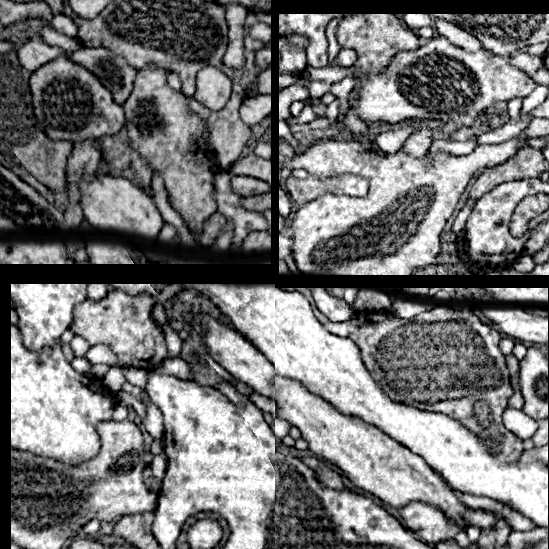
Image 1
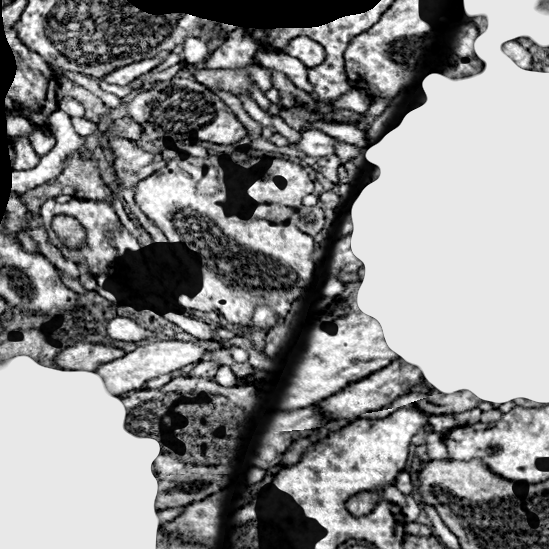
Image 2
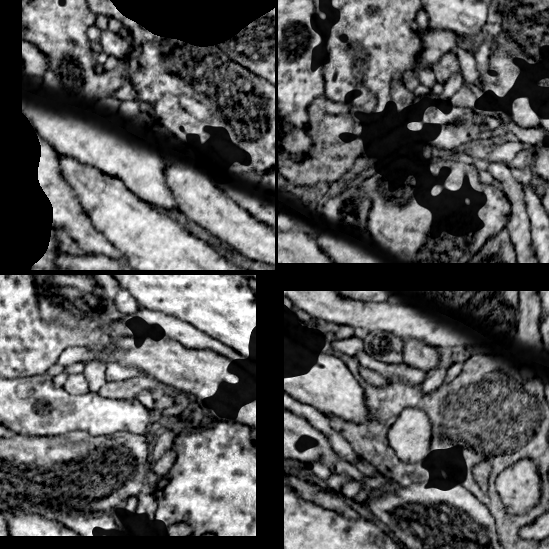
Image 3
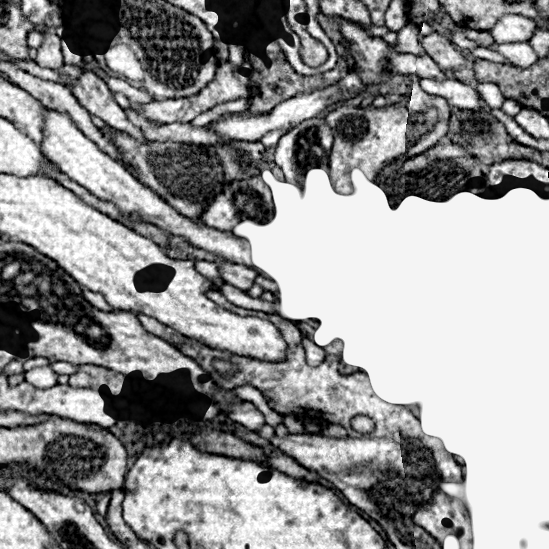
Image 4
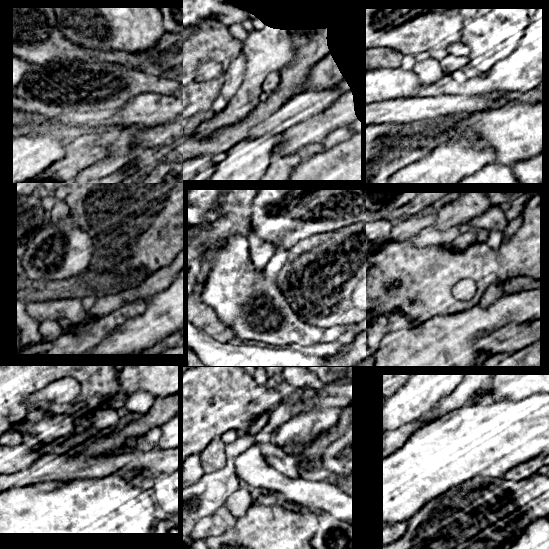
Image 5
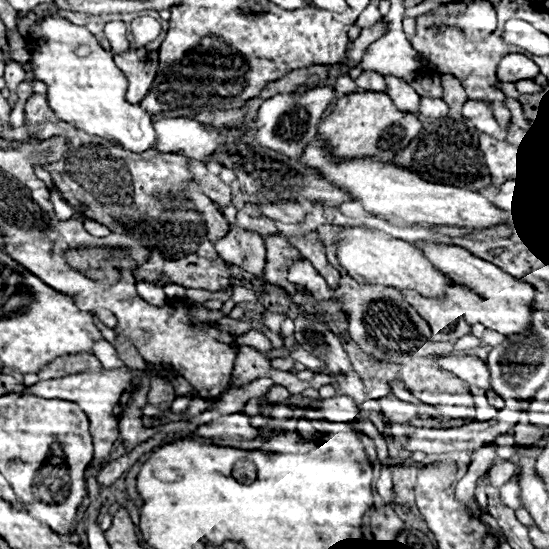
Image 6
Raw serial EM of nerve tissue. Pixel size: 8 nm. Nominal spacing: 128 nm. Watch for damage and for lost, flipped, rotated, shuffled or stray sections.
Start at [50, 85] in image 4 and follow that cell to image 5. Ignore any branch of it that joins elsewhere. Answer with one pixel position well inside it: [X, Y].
[303, 107]

